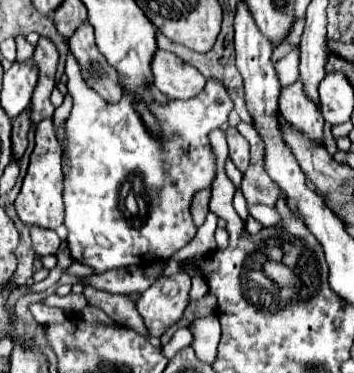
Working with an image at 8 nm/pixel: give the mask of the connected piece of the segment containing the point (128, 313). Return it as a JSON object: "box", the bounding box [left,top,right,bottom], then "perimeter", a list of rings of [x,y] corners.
{"box":[84,286,148,334],"perimeter":[[[88,286],[88,288],[84,290],[84,294],[86,294],[86,298],[88,298],[88,304],[102,308],[112,320],[116,320],[116,322],[120,322],[120,324],[126,324],[128,328],[132,328],[132,330],[136,330],[136,332],[148,334],[142,318],[140,318],[138,312],[136,312],[136,306],[132,304],[132,300],[130,300],[128,296],[110,294],[110,292],[100,292],[100,290],[92,288],[92,286]]]}

